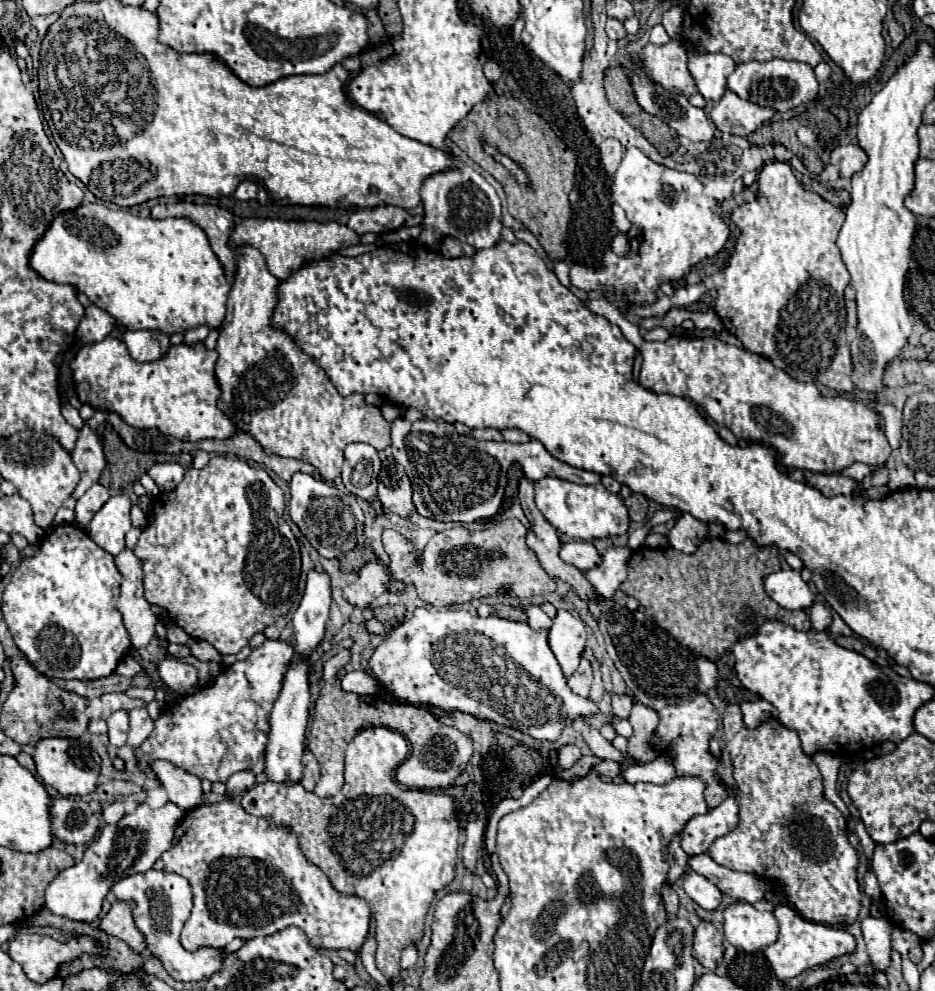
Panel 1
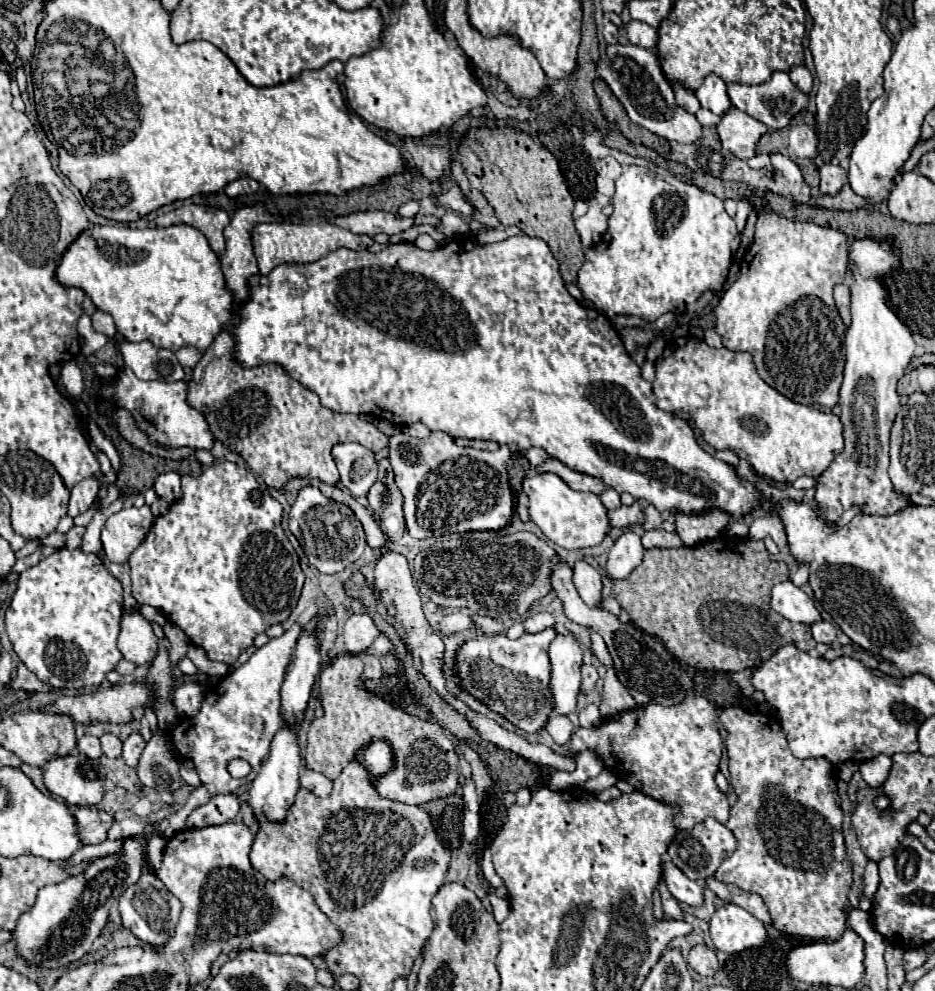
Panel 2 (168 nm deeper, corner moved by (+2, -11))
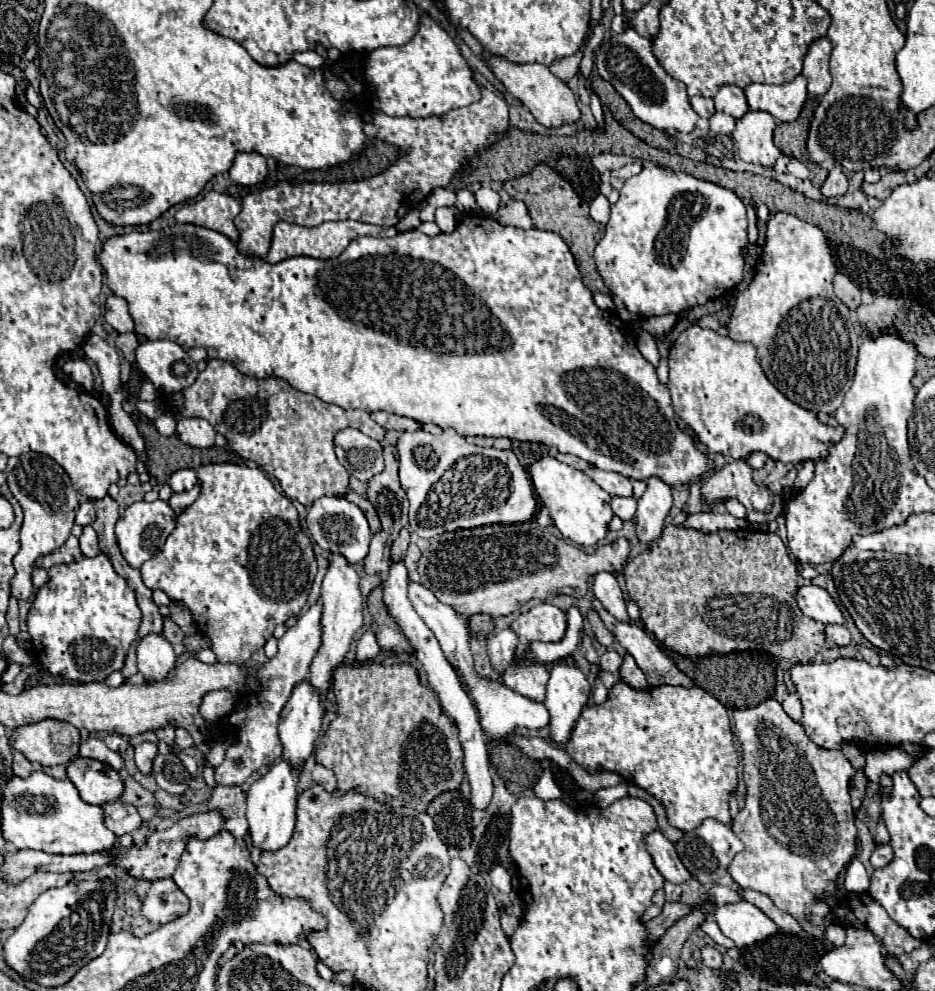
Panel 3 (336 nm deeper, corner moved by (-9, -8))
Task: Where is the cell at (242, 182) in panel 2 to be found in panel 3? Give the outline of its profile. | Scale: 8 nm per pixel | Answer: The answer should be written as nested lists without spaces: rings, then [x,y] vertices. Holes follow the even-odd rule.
[[[238,153],[232,167],[230,167],[230,179],[238,185],[258,185],[268,175],[266,157],[258,153]]]

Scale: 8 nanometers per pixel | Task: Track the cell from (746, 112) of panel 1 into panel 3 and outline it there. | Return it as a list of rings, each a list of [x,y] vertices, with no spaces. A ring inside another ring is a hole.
[[[748,111],[742,119],[736,121],[732,139],[746,163],[758,163],[762,167],[776,165],[780,149],[772,141],[774,127],[774,117],[766,111]]]

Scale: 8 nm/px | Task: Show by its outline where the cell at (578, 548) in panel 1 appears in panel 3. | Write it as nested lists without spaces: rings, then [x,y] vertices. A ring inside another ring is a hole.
[[[598,573],[594,577],[592,589],[594,589],[596,599],[602,601],[602,605],[606,607],[608,613],[612,613],[618,621],[630,623],[624,593],[622,593],[622,589],[620,589],[620,585],[618,585],[618,581],[616,581],[616,577],[612,573]]]

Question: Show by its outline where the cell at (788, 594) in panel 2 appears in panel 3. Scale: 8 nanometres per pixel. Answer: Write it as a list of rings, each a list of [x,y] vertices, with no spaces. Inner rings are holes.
[[[806,585],[798,589],[798,607],[802,609],[804,615],[812,617],[814,621],[820,621],[824,625],[828,623],[844,623],[844,615],[840,607],[834,603],[830,593],[822,587]]]

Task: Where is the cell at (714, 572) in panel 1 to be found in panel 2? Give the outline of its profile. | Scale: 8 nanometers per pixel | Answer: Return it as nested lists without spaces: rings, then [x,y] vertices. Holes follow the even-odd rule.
[[[727,536],[723,540],[717,538],[695,548],[647,550],[643,562],[631,572],[629,578],[613,582],[613,592],[622,609],[631,614],[631,620],[645,632],[657,636],[679,660],[701,670],[735,672],[767,660],[777,652],[777,648],[785,644],[795,644],[805,652],[815,648],[809,626],[793,624],[781,618],[769,606],[771,588],[785,578],[789,578],[787,566],[779,560],[773,560],[761,540],[753,542],[747,538]]]

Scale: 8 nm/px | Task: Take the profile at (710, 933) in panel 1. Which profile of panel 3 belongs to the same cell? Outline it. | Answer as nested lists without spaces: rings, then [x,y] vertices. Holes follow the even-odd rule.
[[[704,947],[702,949],[702,961],[710,967],[710,969],[720,969],[722,967],[722,955],[718,949],[714,947]]]

